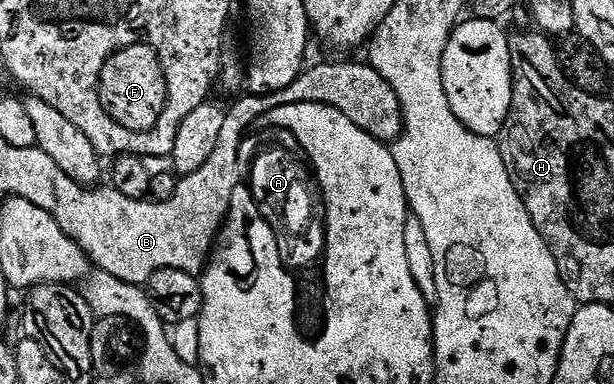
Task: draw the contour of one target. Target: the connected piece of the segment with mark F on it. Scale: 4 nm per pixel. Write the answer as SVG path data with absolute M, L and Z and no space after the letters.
M130 44L111 53L97 73L98 98L103 110L124 132L148 132L157 124L168 101L165 72L157 52L148 44Z

